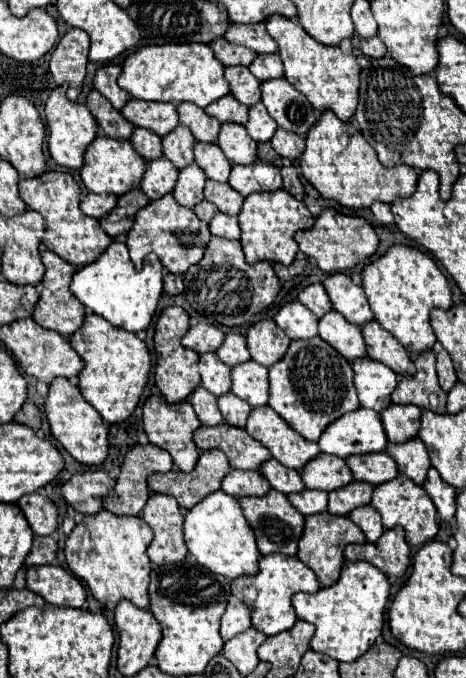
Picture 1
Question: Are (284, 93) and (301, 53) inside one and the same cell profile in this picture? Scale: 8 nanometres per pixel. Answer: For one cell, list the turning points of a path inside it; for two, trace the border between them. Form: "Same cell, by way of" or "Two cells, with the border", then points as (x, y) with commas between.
Two cells, with the border (285, 78), (297, 91), (300, 91), (307, 98), (307, 101), (317, 111), (322, 112)

